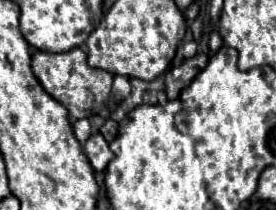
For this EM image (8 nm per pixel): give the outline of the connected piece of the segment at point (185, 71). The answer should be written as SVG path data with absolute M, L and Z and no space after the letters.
M197 54L189 60L183 60L183 64L179 68L173 68L165 74L165 92L169 100L175 100L181 90L185 90L189 86L189 82L207 66L209 58L205 54Z

